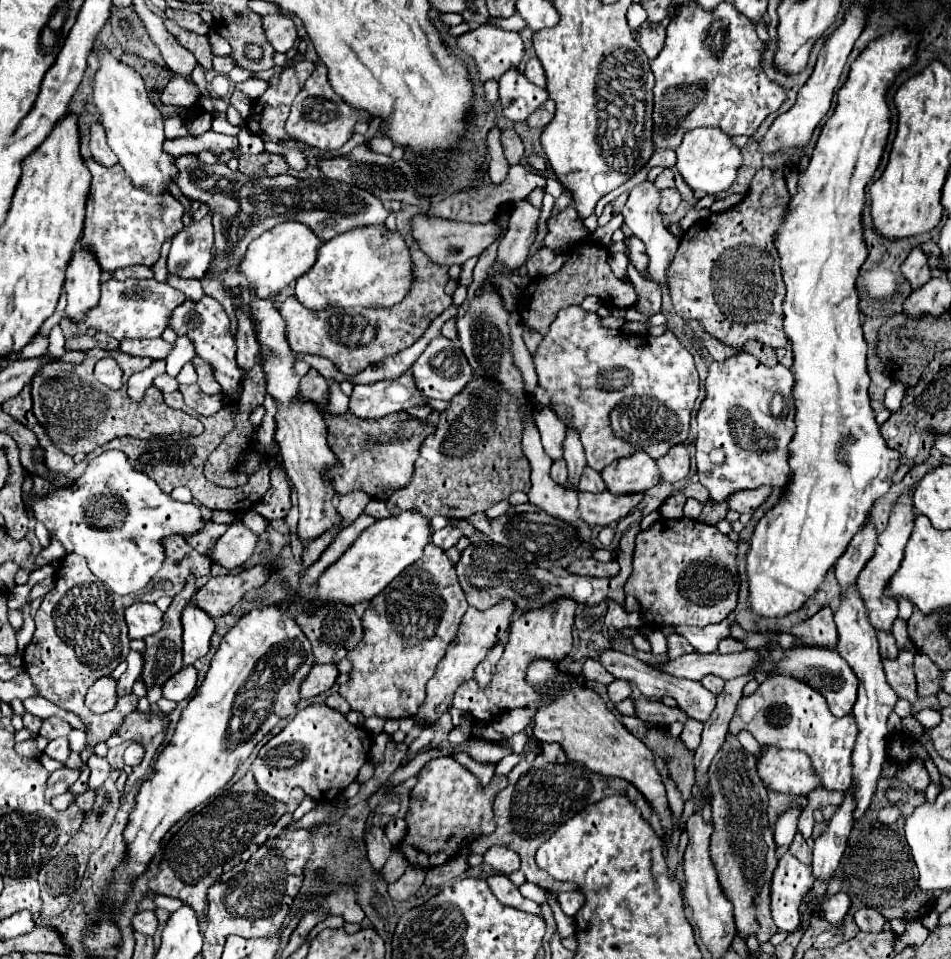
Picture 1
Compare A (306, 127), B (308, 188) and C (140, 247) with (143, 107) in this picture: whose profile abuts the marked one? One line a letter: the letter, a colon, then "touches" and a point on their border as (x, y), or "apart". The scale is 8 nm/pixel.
A: apart
B: touches (176, 167)
C: touches (139, 186)

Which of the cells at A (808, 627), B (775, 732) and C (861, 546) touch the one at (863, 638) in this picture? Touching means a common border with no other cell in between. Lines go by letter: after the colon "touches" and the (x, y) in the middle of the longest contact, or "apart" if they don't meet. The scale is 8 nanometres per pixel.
A: touches (836, 630)
B: touches (853, 749)
C: touches (848, 586)

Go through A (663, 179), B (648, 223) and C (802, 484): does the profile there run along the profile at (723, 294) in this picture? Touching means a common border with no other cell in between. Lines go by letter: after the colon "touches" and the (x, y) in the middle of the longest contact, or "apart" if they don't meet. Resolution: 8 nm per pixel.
A: apart
B: touches (672, 260)
C: touches (781, 271)

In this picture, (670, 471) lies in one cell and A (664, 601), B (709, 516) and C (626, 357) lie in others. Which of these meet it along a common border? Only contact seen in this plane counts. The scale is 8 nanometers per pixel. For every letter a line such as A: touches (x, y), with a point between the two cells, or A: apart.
A: apart
B: apart
C: touches (669, 450)

